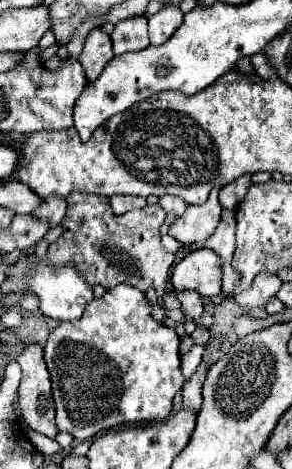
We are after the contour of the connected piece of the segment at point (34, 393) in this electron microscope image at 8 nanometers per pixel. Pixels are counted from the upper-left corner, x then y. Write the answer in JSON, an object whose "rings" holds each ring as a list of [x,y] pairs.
{"rings":[[[33,343],[19,351],[17,363],[21,365],[21,383],[19,383],[19,409],[25,423],[55,439],[55,403],[51,397],[51,379],[43,359],[43,347]]]}

